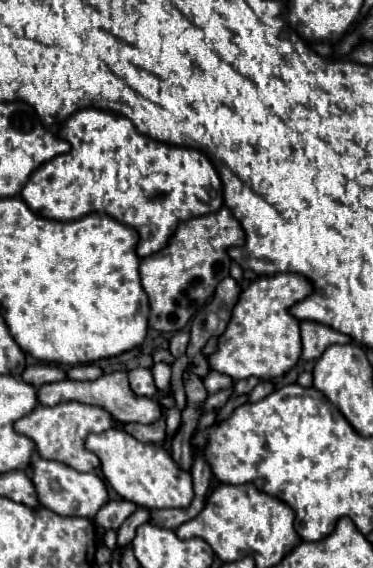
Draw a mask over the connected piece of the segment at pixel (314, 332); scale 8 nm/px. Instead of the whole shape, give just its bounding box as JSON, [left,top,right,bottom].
[300,321,352,359]

